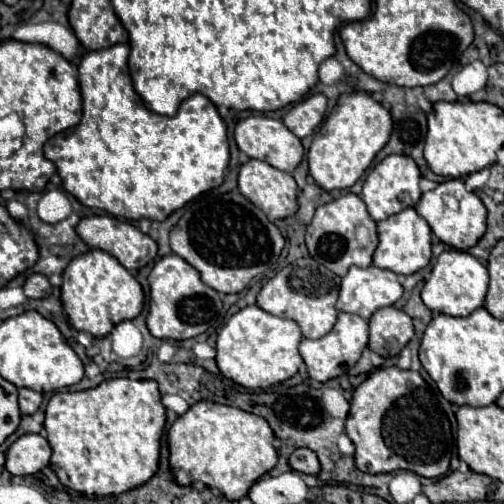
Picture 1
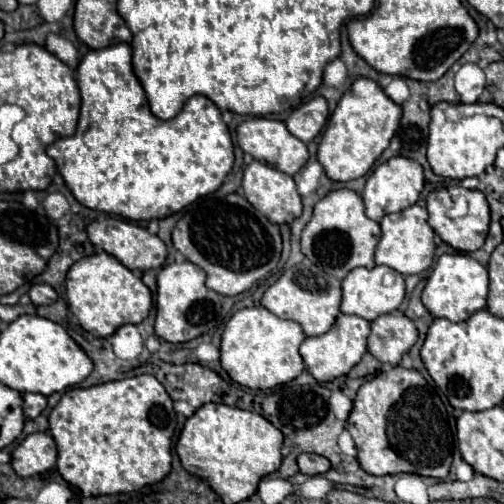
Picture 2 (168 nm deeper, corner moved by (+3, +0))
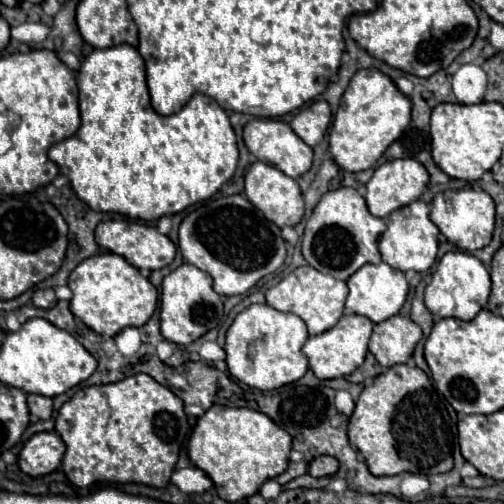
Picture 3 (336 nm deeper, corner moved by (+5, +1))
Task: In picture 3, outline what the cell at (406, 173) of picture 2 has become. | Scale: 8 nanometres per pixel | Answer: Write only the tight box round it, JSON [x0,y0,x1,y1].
[364,158,428,218]

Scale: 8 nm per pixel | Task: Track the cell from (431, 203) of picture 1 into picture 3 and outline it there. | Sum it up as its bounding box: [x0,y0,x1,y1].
[430,187,494,252]

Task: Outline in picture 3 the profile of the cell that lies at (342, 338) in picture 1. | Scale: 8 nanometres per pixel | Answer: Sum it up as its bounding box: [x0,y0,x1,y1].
[302,316,372,380]

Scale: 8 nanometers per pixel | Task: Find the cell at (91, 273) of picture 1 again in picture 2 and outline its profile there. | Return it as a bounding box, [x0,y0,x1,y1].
[66,251,152,337]

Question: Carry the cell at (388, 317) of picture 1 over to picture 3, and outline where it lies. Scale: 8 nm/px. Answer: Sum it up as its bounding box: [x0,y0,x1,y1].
[370,316,422,366]

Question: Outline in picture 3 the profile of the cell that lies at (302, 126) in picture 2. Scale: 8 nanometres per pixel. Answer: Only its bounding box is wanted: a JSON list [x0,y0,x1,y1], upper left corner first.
[290,100,332,146]

